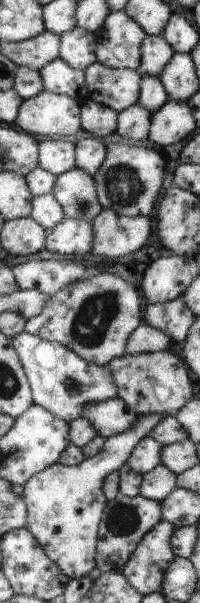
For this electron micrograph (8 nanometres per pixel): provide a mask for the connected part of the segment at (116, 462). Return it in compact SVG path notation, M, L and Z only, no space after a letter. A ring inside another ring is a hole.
M158 415L136 417L136 422L122 434L106 438L98 456L87 458L79 465L56 463L36 474L25 486L29 505L29 529L46 548L48 556L71 578L90 576L97 567L98 528L107 499L103 484L110 472L118 472L130 458L136 444L158 427Z

